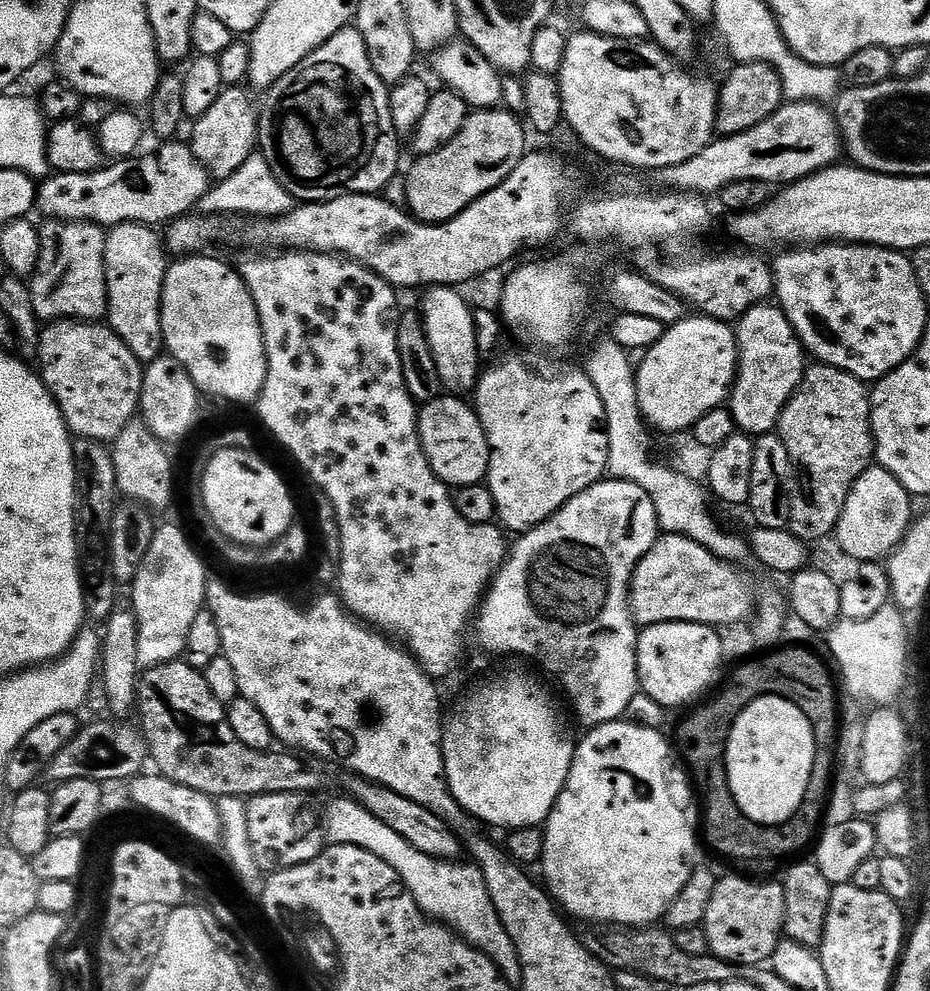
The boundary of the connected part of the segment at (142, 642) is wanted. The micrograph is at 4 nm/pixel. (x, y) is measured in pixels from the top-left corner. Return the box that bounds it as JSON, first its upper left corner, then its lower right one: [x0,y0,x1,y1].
[130,524,208,668]

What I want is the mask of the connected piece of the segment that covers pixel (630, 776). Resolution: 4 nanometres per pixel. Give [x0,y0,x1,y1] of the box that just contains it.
[538,718,692,928]

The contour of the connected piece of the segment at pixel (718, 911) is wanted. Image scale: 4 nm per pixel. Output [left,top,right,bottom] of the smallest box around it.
[702,876,784,966]

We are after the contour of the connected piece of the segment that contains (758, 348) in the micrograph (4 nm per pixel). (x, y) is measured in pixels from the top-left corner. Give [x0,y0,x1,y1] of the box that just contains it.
[730,302,806,438]

